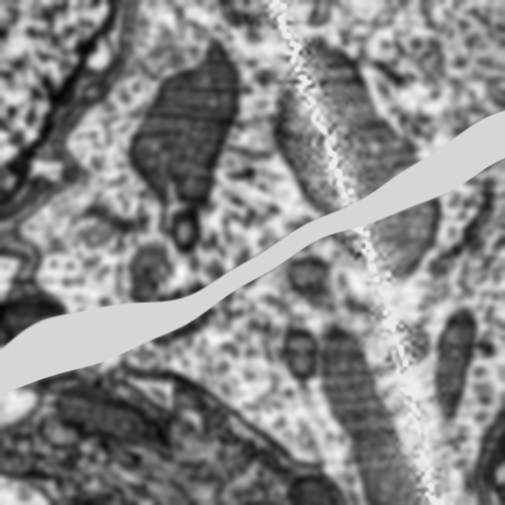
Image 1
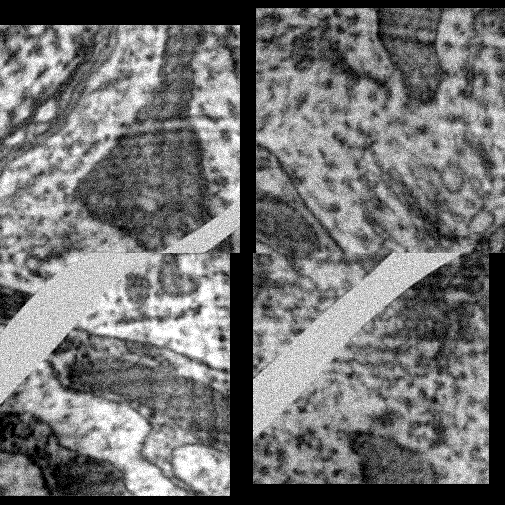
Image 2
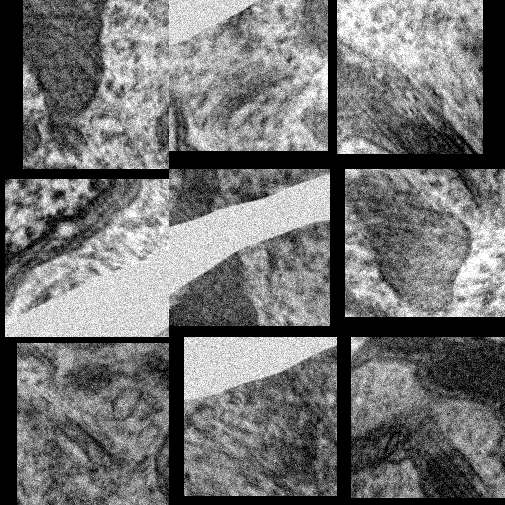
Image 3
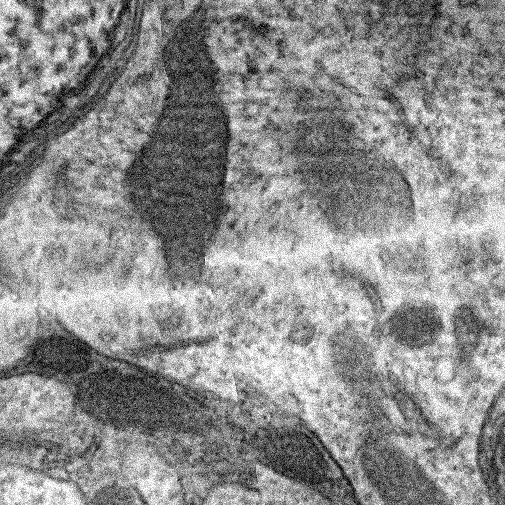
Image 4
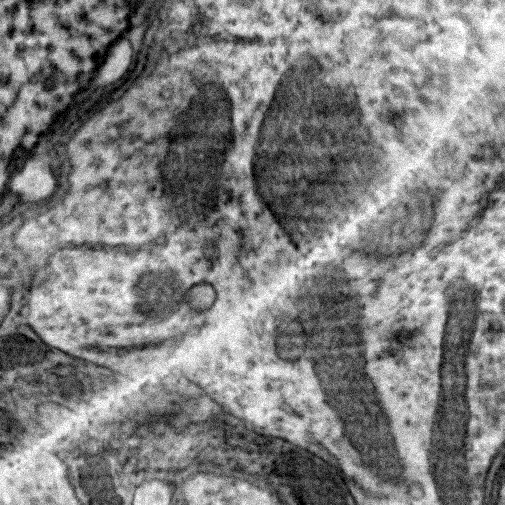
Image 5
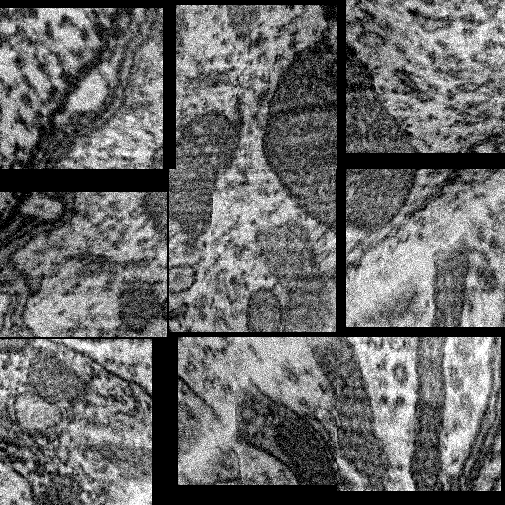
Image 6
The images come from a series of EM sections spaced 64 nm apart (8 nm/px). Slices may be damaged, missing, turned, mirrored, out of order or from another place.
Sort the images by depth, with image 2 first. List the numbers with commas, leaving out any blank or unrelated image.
2, 3, 4, 1, 6, 5

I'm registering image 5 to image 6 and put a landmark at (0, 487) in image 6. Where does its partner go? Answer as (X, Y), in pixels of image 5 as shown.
(40, 469)

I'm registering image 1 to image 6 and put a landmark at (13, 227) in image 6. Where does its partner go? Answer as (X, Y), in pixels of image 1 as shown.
(27, 194)

